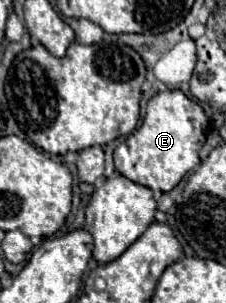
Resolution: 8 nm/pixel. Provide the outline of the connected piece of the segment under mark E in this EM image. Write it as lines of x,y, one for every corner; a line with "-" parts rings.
181,90
159,92
149,100
143,124
115,148
115,168
153,192
169,192
187,172
199,166
199,150
207,140
207,132
209,118
195,100
189,100

